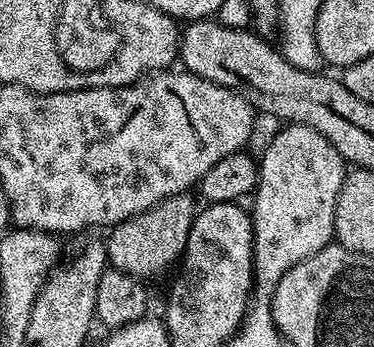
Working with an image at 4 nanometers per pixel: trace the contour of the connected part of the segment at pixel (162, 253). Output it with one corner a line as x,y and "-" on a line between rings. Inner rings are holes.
180,192
116,225
110,231
113,233
109,240
104,241
108,263
142,282
163,275
169,264
176,265
185,255
187,234
191,234
193,220
199,211
198,201
191,197
189,192

